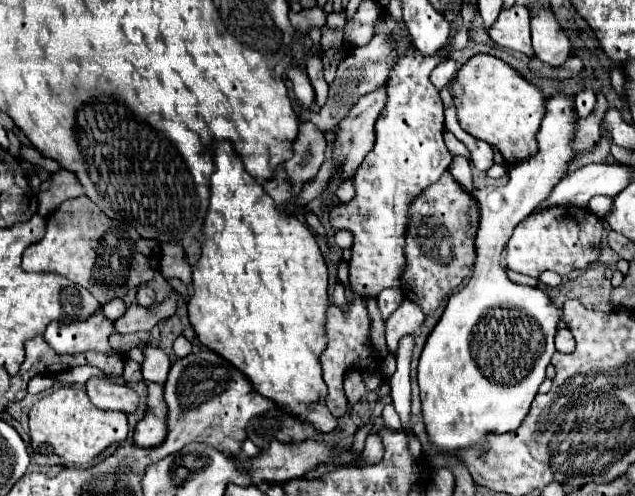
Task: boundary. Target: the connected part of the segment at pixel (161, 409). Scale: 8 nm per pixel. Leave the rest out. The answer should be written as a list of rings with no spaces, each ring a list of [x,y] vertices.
[[[147,382],[147,412],[135,426],[135,444],[141,448],[159,446],[167,434],[167,404],[163,400],[163,386]]]

